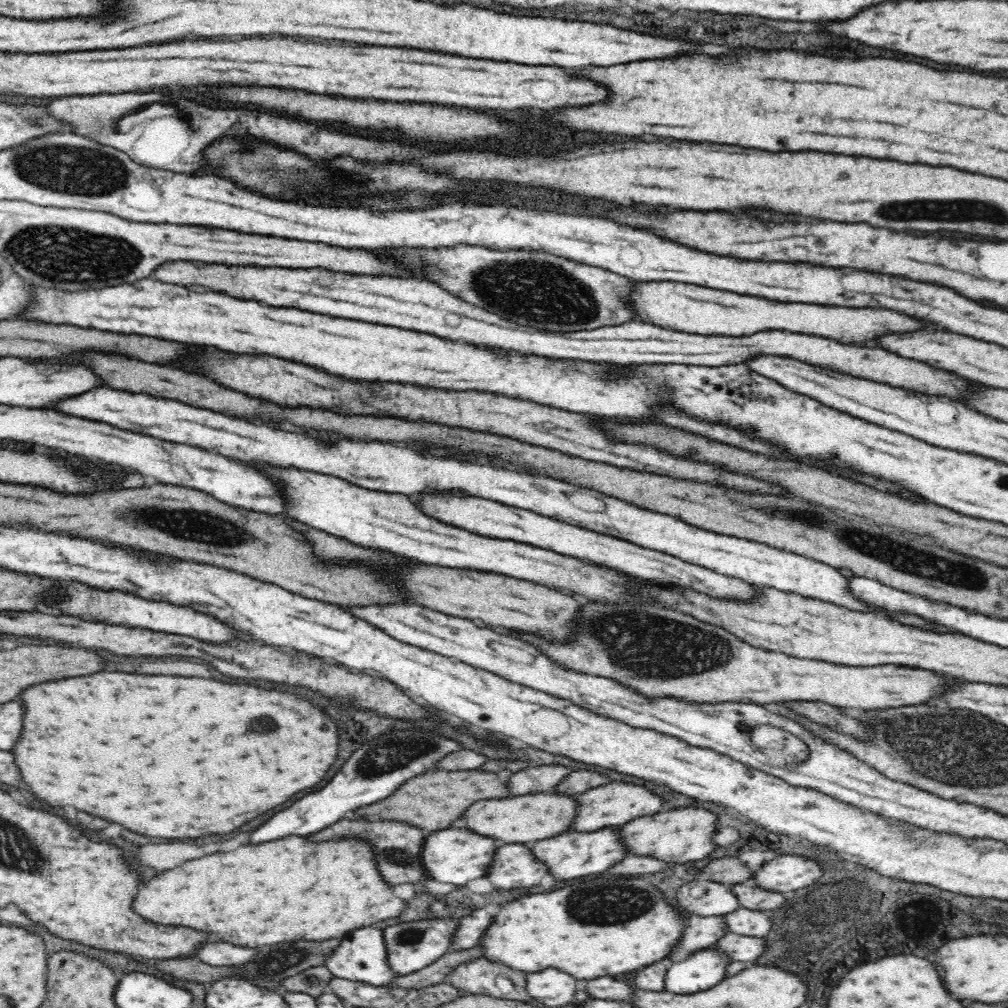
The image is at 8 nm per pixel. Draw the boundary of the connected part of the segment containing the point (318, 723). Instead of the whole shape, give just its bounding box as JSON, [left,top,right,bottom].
[12,672,338,838]

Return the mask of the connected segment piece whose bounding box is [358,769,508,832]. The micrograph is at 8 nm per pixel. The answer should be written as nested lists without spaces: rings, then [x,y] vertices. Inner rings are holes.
[[[464,770],[464,772],[426,772],[422,776],[416,776],[404,786],[396,790],[396,794],[383,798],[384,802],[375,802],[372,806],[364,806],[358,812],[364,812],[364,816],[376,816],[380,820],[398,820],[408,822],[424,830],[442,830],[448,828],[454,820],[462,816],[462,812],[476,800],[492,800],[492,798],[506,798],[506,782],[500,782],[500,778],[492,772],[478,772],[476,770]]]

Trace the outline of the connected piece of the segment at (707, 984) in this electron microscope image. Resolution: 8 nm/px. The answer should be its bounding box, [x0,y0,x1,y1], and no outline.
[664,948,728,994]

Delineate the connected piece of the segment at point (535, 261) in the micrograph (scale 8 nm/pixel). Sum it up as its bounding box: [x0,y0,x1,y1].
[376,245,634,332]

